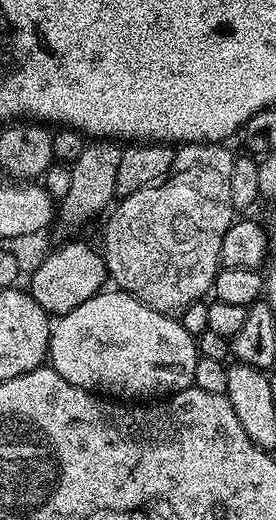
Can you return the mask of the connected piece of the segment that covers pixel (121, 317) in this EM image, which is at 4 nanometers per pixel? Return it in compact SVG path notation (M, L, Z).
M103 290L68 315L57 317L50 334L49 367L72 386L126 402L165 398L191 387L199 348L181 319L158 313L123 290L110 291Z

